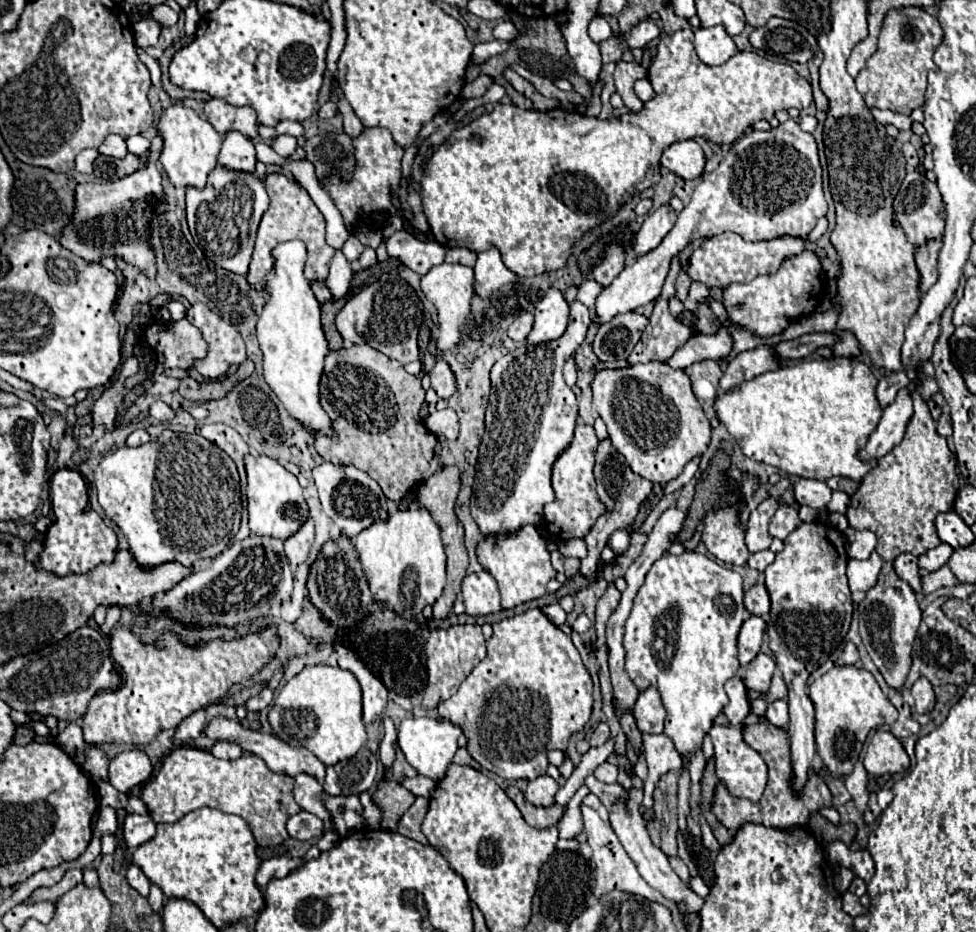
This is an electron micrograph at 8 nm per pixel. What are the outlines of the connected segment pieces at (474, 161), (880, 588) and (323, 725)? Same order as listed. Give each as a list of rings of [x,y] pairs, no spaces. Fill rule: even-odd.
[[[681,29],[659,43],[657,57],[649,67],[651,85],[657,97],[647,101],[641,113],[627,113],[619,119],[613,117],[611,121],[601,121],[597,117],[569,113],[561,107],[543,113],[499,103],[489,115],[481,115],[455,129],[453,135],[433,153],[421,179],[423,213],[437,243],[443,247],[465,247],[475,253],[487,251],[487,247],[497,247],[505,267],[517,277],[557,271],[565,267],[571,247],[587,231],[593,231],[599,223],[613,217],[635,193],[641,193],[659,181],[659,159],[671,143],[701,135],[719,145],[733,143],[755,121],[771,121],[773,113],[779,109],[807,109],[813,103],[811,85],[797,75],[791,65],[763,59],[753,51],[739,51],[725,65],[709,67],[697,57],[691,35],[691,29]],[[555,173],[561,177],[563,201],[559,201],[549,189],[551,175]]]
[[[885,563],[879,575],[879,581],[873,589],[867,591],[865,599],[859,603],[859,633],[863,645],[881,671],[883,679],[893,691],[901,691],[911,669],[911,651],[921,623],[921,609],[913,589],[895,575],[895,567]]]
[[[307,665],[277,695],[269,725],[273,733],[291,747],[309,749],[321,763],[335,765],[353,757],[367,741],[361,717],[361,687],[351,671],[331,665]]]

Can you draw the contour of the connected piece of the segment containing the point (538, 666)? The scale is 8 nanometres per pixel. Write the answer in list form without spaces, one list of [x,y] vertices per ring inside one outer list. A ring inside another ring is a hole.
[[[529,609],[529,611],[525,611],[525,613],[521,613],[521,615],[515,615],[515,617],[509,617],[509,619],[503,619],[503,621],[499,621],[499,623],[493,623],[493,637],[487,641],[487,657],[467,675],[467,679],[461,683],[461,687],[459,687],[459,691],[455,693],[455,695],[451,695],[447,701],[443,701],[443,703],[439,703],[439,715],[443,717],[443,719],[449,719],[451,723],[457,723],[461,729],[463,729],[463,733],[465,733],[465,737],[467,737],[467,751],[469,751],[469,755],[483,767],[483,769],[487,769],[487,771],[493,771],[493,773],[497,773],[497,775],[501,775],[501,777],[509,777],[509,775],[513,775],[515,773],[515,777],[509,777],[509,779],[519,779],[519,777],[523,777],[523,779],[535,779],[535,777],[539,777],[539,775],[543,775],[545,773],[545,769],[547,769],[547,751],[551,751],[551,749],[559,749],[559,751],[565,751],[567,749],[567,743],[569,743],[569,737],[575,733],[575,731],[579,731],[579,729],[583,729],[583,725],[589,721],[589,715],[591,715],[591,705],[593,705],[593,697],[591,697],[591,693],[593,693],[593,683],[591,683],[591,677],[589,677],[589,673],[587,673],[587,669],[583,667],[583,663],[581,663],[581,657],[579,657],[579,651],[575,649],[575,645],[571,643],[571,639],[569,639],[569,635],[565,635],[561,629],[557,629],[543,613],[541,613],[541,609]],[[513,733],[523,733],[523,767],[521,765],[515,765],[515,767],[519,767],[519,771],[513,771],[513,755],[511,755],[511,759],[509,759],[509,745],[513,745],[515,741],[517,741],[517,735],[513,735]]]

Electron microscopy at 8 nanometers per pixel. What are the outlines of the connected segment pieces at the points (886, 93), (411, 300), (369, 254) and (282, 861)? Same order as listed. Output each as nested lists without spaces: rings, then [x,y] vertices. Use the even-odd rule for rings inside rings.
[[[909,7],[901,11],[889,11],[879,35],[877,51],[873,57],[869,57],[867,67],[855,79],[857,91],[863,95],[867,107],[889,109],[905,115],[921,107],[925,103],[927,71],[935,67],[933,53],[941,41],[943,29],[937,17],[929,15],[925,9]]]
[[[389,275],[377,279],[361,293],[353,295],[345,303],[345,307],[337,313],[335,325],[345,341],[351,341],[355,345],[367,343],[369,347],[405,365],[419,359],[417,333],[421,319],[423,319],[423,303],[419,301],[415,289],[403,277]]]
[[[367,247],[367,249],[365,249],[365,253],[363,253],[357,261],[353,261],[353,269],[355,269],[355,271],[361,271],[361,269],[371,267],[373,263],[377,263],[377,259],[375,259],[375,251]]]
[[[293,857],[267,859],[261,863],[261,867],[257,871],[257,885],[261,885],[261,889],[265,889],[273,877],[287,877],[291,871],[295,871],[301,865],[303,865],[303,859],[293,859]]]

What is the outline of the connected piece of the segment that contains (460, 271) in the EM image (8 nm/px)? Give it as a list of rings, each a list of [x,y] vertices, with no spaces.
[[[441,263],[421,277],[421,291],[435,305],[437,317],[439,317],[439,335],[435,343],[439,353],[455,351],[455,347],[461,343],[461,327],[471,315],[471,299],[475,295],[473,283],[475,283],[475,277],[471,267],[449,265],[449,263]]]

